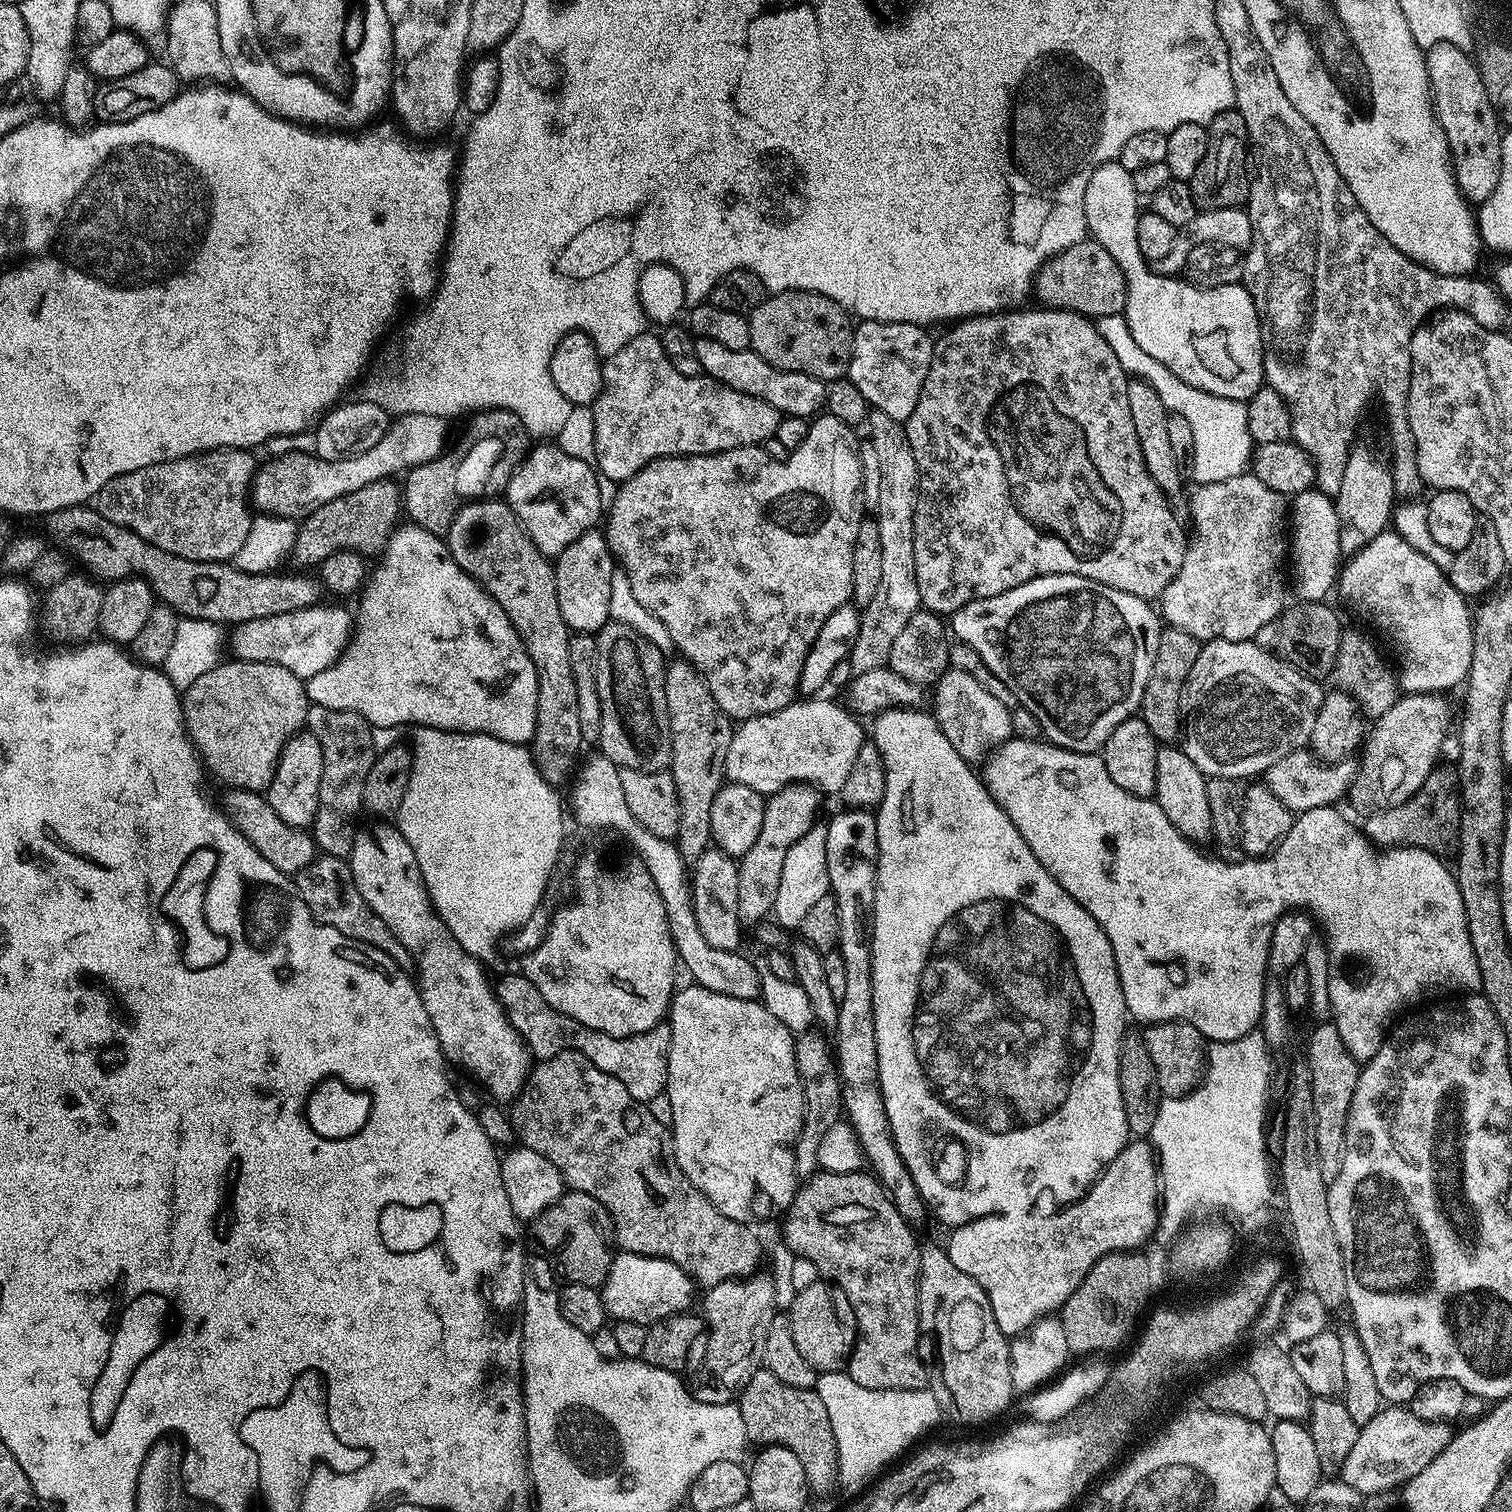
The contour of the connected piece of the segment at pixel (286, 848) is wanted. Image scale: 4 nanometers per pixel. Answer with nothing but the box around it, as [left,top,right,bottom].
[218,786,318,874]

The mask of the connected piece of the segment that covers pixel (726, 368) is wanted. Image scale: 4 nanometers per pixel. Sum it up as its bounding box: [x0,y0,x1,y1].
[696,338,828,418]

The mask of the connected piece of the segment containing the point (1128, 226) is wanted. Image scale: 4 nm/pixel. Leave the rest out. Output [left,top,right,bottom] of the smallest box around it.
[1084,159,1265,402]

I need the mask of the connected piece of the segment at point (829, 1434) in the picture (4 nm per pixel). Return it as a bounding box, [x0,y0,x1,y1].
[738,1366,838,1497]

